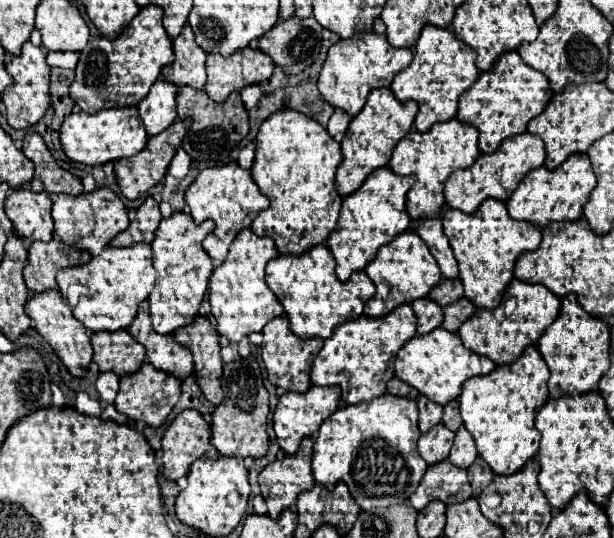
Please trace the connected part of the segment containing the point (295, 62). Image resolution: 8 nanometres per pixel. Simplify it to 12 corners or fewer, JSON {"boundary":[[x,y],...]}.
{"boundary":[[315,18],[279,20],[259,38],[287,76],[319,56]]}

